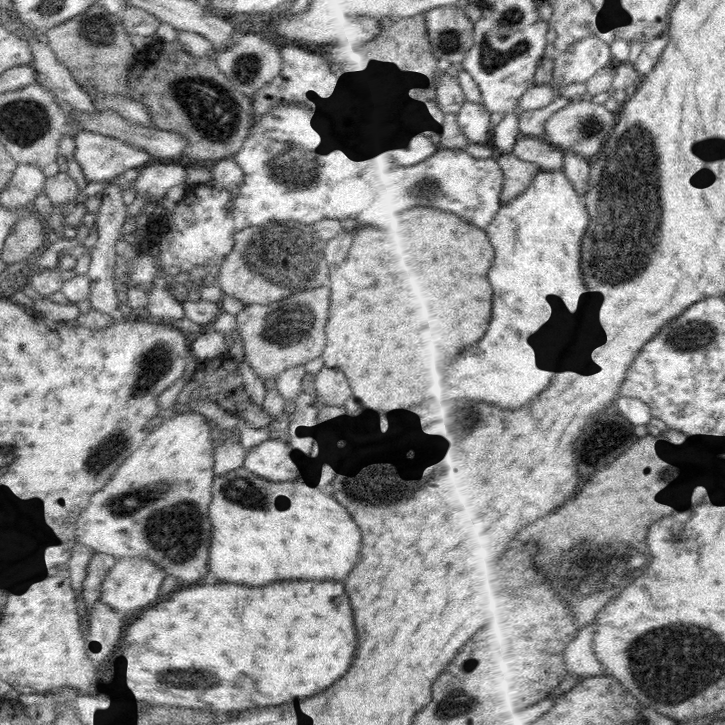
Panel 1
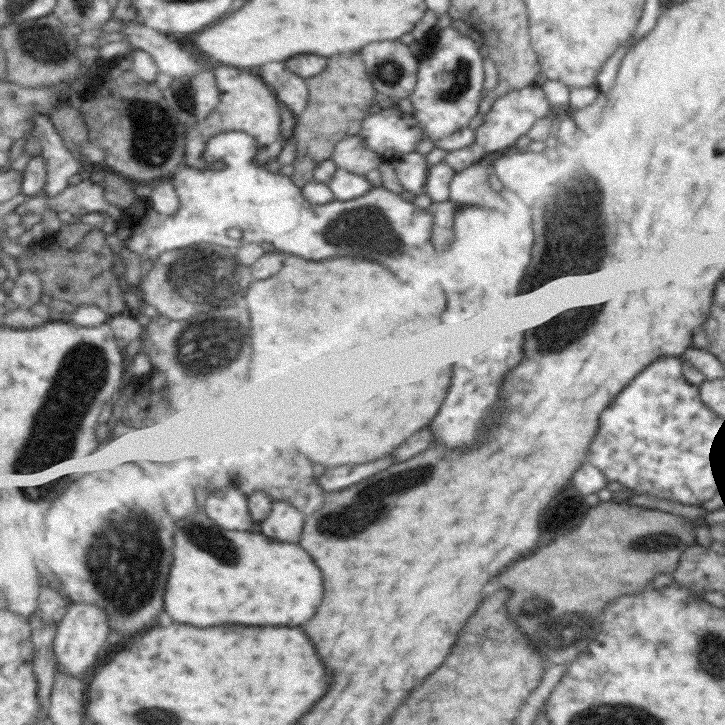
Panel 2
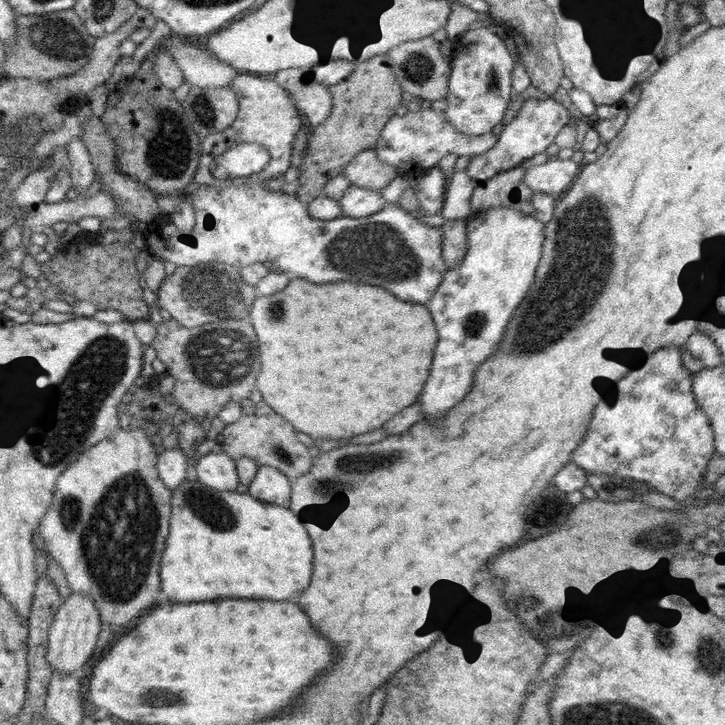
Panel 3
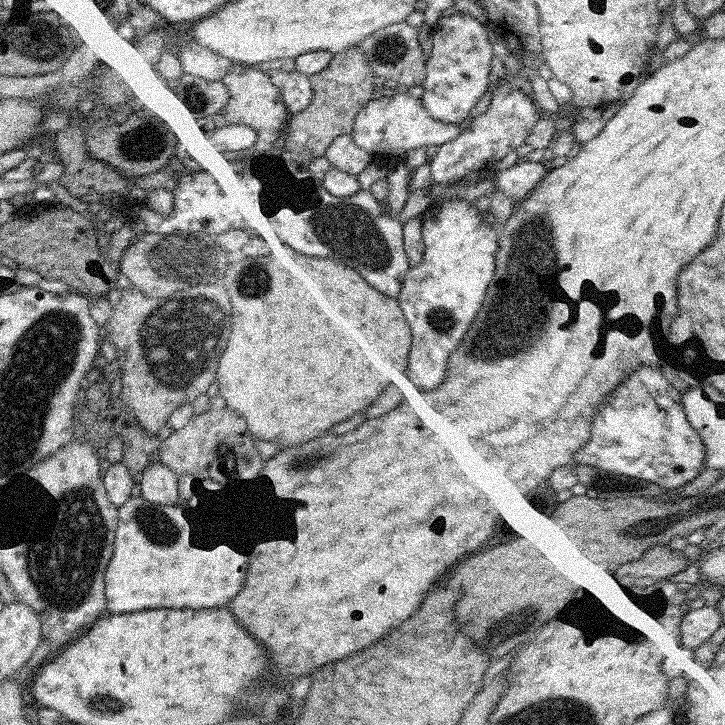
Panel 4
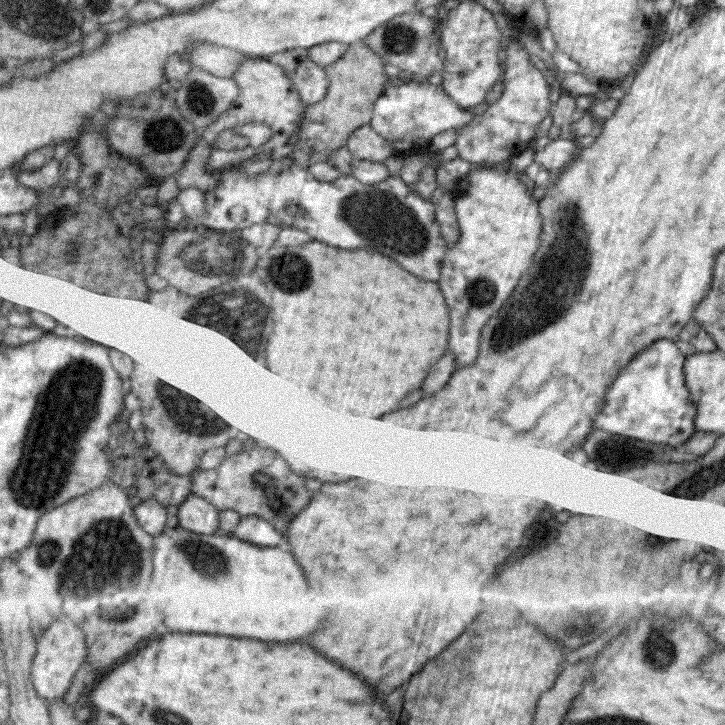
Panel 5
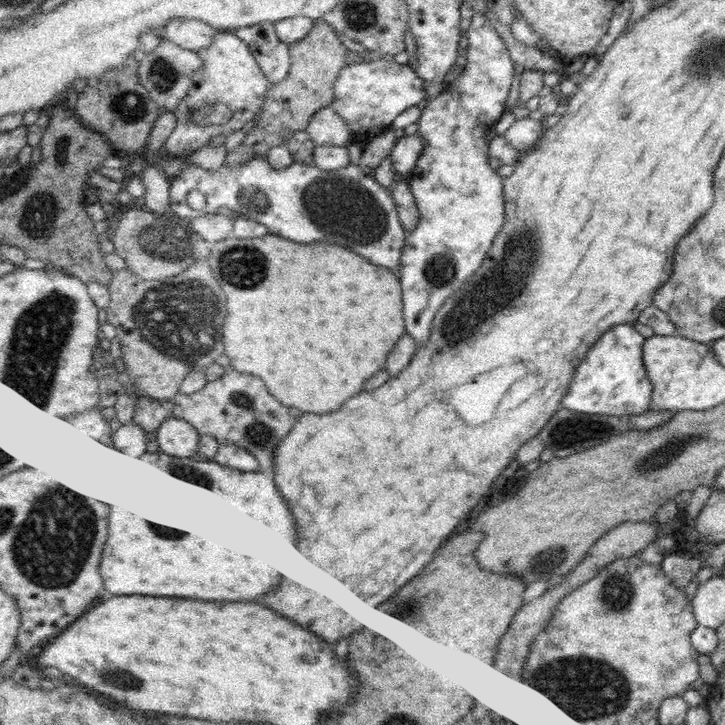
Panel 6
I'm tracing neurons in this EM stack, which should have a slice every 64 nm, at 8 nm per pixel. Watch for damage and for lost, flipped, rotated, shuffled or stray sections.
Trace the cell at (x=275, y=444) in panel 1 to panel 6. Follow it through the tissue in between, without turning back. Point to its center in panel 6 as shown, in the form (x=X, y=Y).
(x=178, y=437)

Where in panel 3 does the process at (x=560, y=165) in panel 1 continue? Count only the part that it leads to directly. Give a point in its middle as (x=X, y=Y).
(x=498, y=192)

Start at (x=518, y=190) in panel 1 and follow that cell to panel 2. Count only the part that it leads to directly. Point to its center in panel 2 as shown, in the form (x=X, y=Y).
(x=446, y=214)

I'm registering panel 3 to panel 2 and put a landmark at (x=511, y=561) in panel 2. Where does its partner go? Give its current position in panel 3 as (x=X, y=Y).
(x=494, y=553)

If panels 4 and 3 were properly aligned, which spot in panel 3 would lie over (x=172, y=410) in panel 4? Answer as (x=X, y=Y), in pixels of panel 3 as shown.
(x=220, y=412)

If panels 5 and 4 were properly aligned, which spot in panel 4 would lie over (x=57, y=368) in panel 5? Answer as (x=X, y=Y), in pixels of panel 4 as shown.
(x=32, y=319)

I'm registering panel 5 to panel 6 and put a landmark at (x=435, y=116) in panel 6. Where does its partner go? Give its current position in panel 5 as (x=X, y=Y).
(x=472, y=136)

